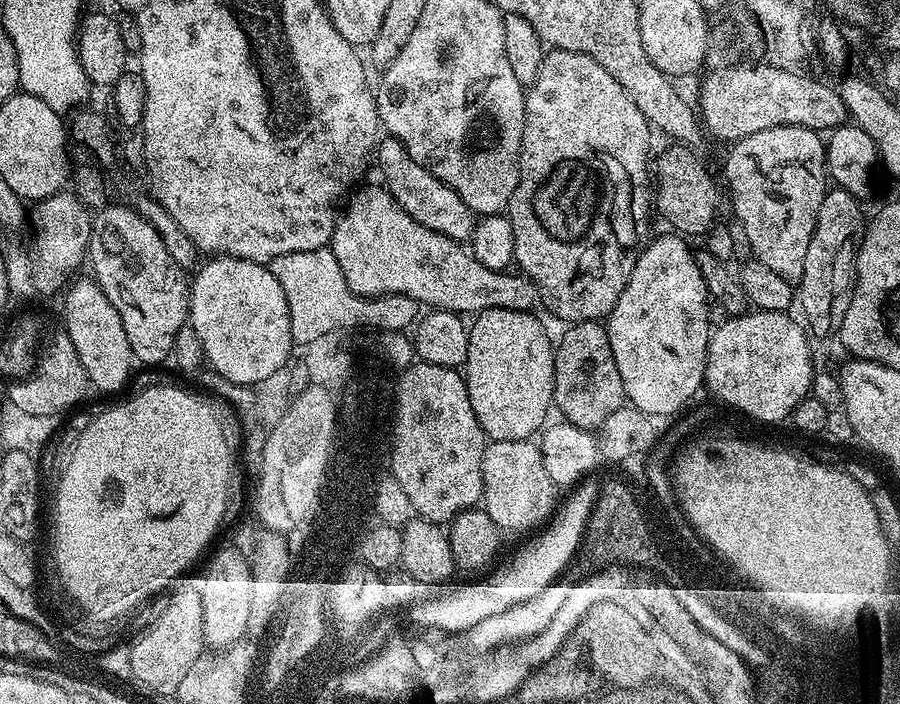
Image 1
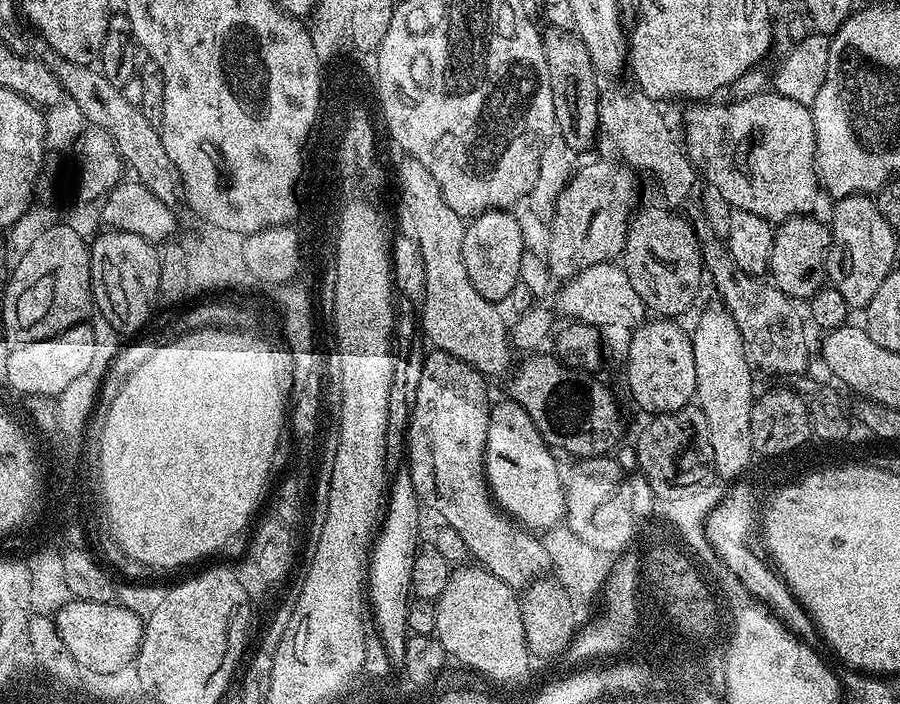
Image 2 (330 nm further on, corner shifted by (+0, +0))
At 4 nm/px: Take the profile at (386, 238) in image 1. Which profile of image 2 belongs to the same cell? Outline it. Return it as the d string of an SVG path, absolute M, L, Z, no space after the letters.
M619 263L595 264L563 281L559 287L560 293L556 296L556 304L560 307L561 314L568 316L564 318L569 321L593 324L601 330L607 330L611 324L628 328L627 330L635 330L645 323L645 304L642 298L634 292L630 278Z

